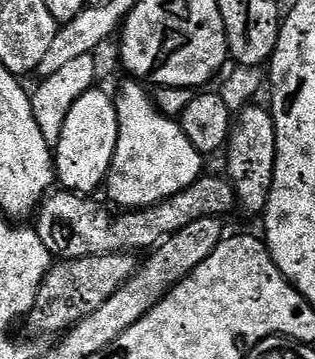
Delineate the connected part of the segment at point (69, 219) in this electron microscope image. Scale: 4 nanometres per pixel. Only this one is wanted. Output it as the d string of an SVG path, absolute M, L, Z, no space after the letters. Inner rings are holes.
M221 175L207 176L200 176L189 188L168 201L148 209L128 210L118 220L113 219L110 208L101 209L93 201L94 198L61 189L59 193L50 194L39 207L35 217L35 230L44 245L62 260L121 252L137 253L137 250L147 248L150 250L195 220L225 217L225 214L238 206L235 186L228 178Z

